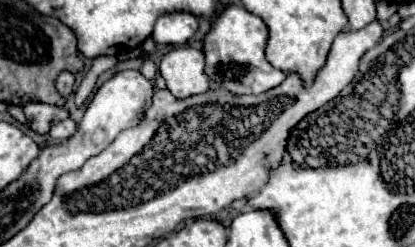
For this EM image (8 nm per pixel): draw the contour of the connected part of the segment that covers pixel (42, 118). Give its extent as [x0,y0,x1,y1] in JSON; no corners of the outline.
[24,103,68,135]

